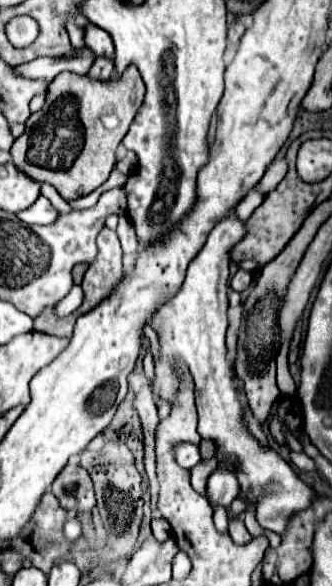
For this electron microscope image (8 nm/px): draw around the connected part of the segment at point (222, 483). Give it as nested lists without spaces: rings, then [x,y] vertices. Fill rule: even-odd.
[[[216,468],[208,478],[206,492],[212,506],[230,506],[230,502],[238,496],[238,480],[234,472]]]

